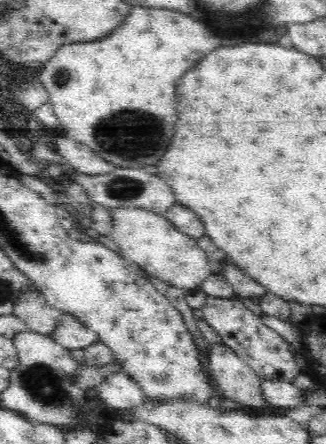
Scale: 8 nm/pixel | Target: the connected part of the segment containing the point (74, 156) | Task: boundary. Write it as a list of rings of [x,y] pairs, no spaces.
[[[68,136],[56,138],[56,151],[68,166],[80,174],[103,175],[114,172],[114,164],[96,155],[87,145]]]

